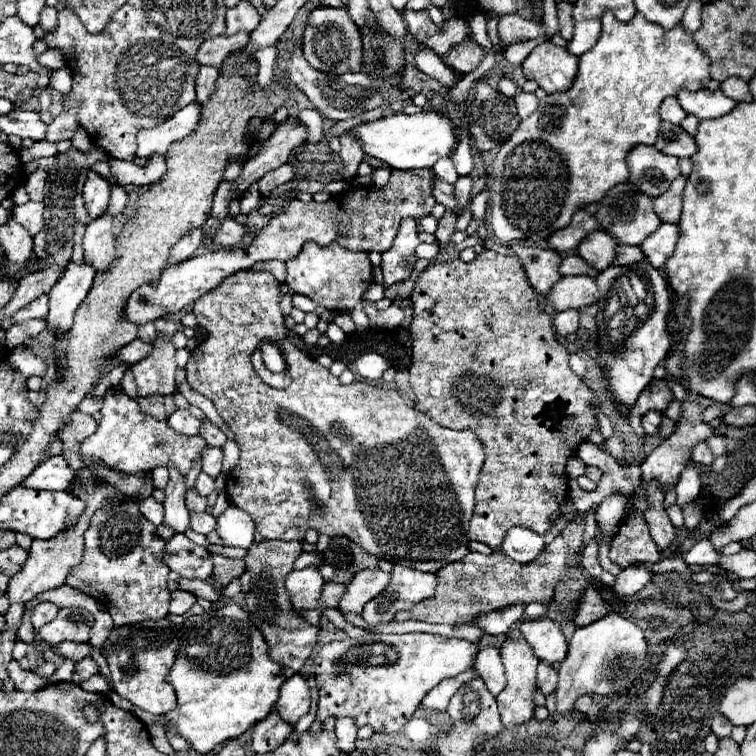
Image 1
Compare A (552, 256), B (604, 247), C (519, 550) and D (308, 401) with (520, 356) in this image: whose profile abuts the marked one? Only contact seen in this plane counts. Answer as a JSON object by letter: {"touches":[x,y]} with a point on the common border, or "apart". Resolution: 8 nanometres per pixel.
{"A":{"touches":[524,270]},"B":"apart","C":{"touches":[519,526]},"D":{"touches":[481,464]}}

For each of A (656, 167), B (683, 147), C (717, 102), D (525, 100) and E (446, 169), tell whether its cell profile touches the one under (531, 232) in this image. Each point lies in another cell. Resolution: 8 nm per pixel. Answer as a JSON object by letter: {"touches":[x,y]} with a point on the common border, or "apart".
{"A":{"touches":[628,151]},"B":{"touches":[658,132]},"C":{"touches":[689,89]},"D":{"touches":[532,113]},"E":"apart"}

